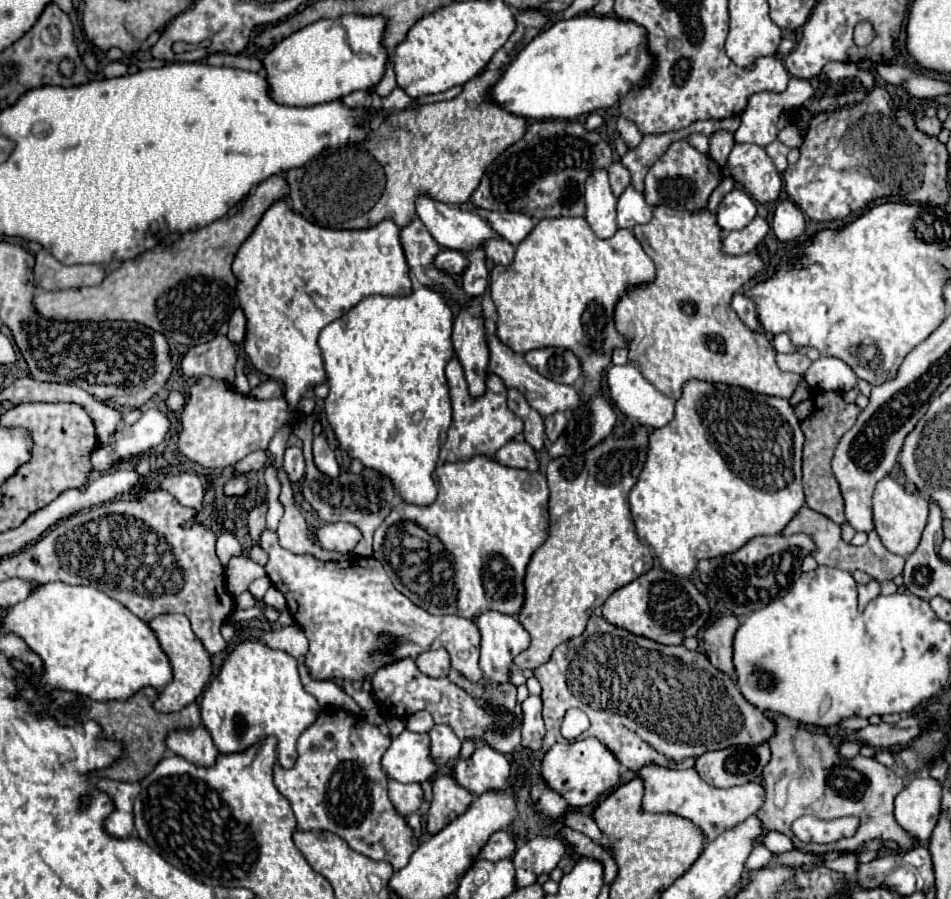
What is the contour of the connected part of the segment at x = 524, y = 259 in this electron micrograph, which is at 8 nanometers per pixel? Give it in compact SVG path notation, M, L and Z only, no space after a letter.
M560 217L560 219L542 219L532 229L530 237L526 237L526 241L522 241L522 245L516 247L514 265L502 269L502 273L496 275L496 281L490 281L490 293L498 313L496 333L504 345L510 345L510 349L514 349L518 355L542 347L562 347L572 351L582 365L584 385L578 393L580 405L572 411L572 417L568 417L568 425L564 433L548 449L550 457L586 453L586 449L598 445L604 437L610 435L616 423L616 413L608 397L608 387L602 383L606 369L612 365L612 351L628 347L628 339L622 333L618 333L614 325L614 307L632 287L652 283L654 273L656 269L652 259L644 253L642 245L638 243L632 231L620 229L610 241L602 241L594 235L586 219Z

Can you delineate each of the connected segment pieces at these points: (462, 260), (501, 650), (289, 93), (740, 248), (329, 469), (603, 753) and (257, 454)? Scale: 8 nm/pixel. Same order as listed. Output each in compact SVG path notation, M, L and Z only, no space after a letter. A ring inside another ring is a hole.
M444 249L438 253L436 261L438 269L450 273L450 275L458 275L458 273L464 273L464 269L470 265L468 261L468 255L462 253L462 251L454 251L454 249Z
M484 613L474 623L480 627L482 633L482 673L494 683L506 683L510 679L514 657L528 649L530 635L516 617L506 617L502 613Z
M340 15L306 25L280 41L264 59L272 97L282 105L312 107L336 101L354 91L374 89L384 77L390 57L382 43L384 33L384 15Z
M756 217L750 225L746 225L744 229L740 231L730 231L724 235L724 241L722 241L722 247L724 247L724 253L728 255L742 255L742 253L748 253L752 249L756 249L762 239L766 237L766 233L770 231L770 225L764 217Z
M322 435L314 437L312 451L314 451L314 463L324 475L328 475L328 477L338 477L340 475L340 465L336 461L336 455L328 447L328 443L326 443L326 439Z
M596 737L566 745L558 743L542 757L542 773L546 773L546 781L550 781L550 785L554 785L554 789L558 789L558 793L562 793L562 797L566 797L568 805L572 807L596 803L602 795L612 793L620 781L620 771L622 765L616 755Z
M254 451L254 453L246 455L234 469L236 469L236 473L250 473L250 471L260 471L260 469L264 469L266 463L268 463L266 451Z

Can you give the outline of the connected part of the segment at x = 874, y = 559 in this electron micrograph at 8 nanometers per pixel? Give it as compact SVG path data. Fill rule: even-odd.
M802 507L798 511L798 515L790 521L790 525L784 529L782 535L796 535L796 533L806 533L814 539L816 543L816 551L812 553L812 557L818 561L818 565L826 565L826 567L838 567L838 569L844 569L848 573L854 573L856 569L868 573L870 577L878 579L878 581L892 581L896 575L902 575L902 569L904 569L904 557L898 557L894 553L890 553L882 541L878 541L878 535L872 531L868 533L868 541L862 545L862 547L852 547L848 543L842 541L840 537L840 527L828 519L826 515L810 509L810 507Z

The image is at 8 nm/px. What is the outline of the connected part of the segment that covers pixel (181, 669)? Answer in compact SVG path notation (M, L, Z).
M186 615L158 617L158 621L150 621L150 627L154 629L164 653L170 657L170 663L174 669L174 679L170 685L162 689L158 701L154 703L154 709L158 709L160 713L174 713L194 703L194 699L204 691L204 687L212 677L212 659L210 659L210 653L204 649L202 641L194 635Z

